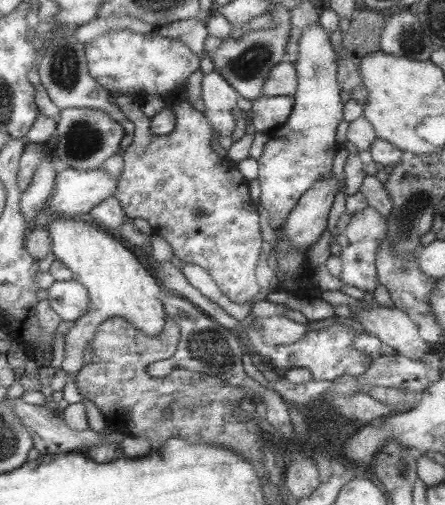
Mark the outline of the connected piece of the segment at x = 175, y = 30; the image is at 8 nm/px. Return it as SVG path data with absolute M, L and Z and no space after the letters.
M197 18L172 22L158 27L154 32L187 43L199 55L206 52L207 40L211 36L208 23Z

